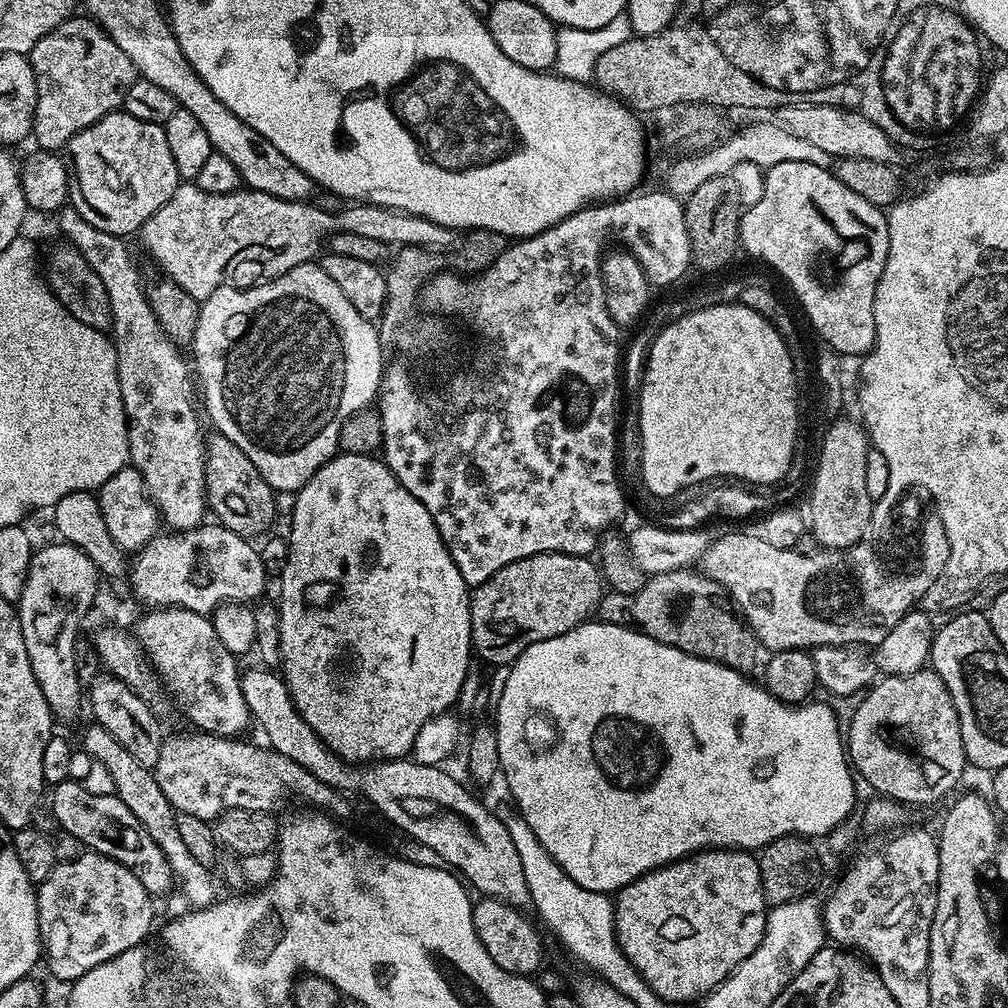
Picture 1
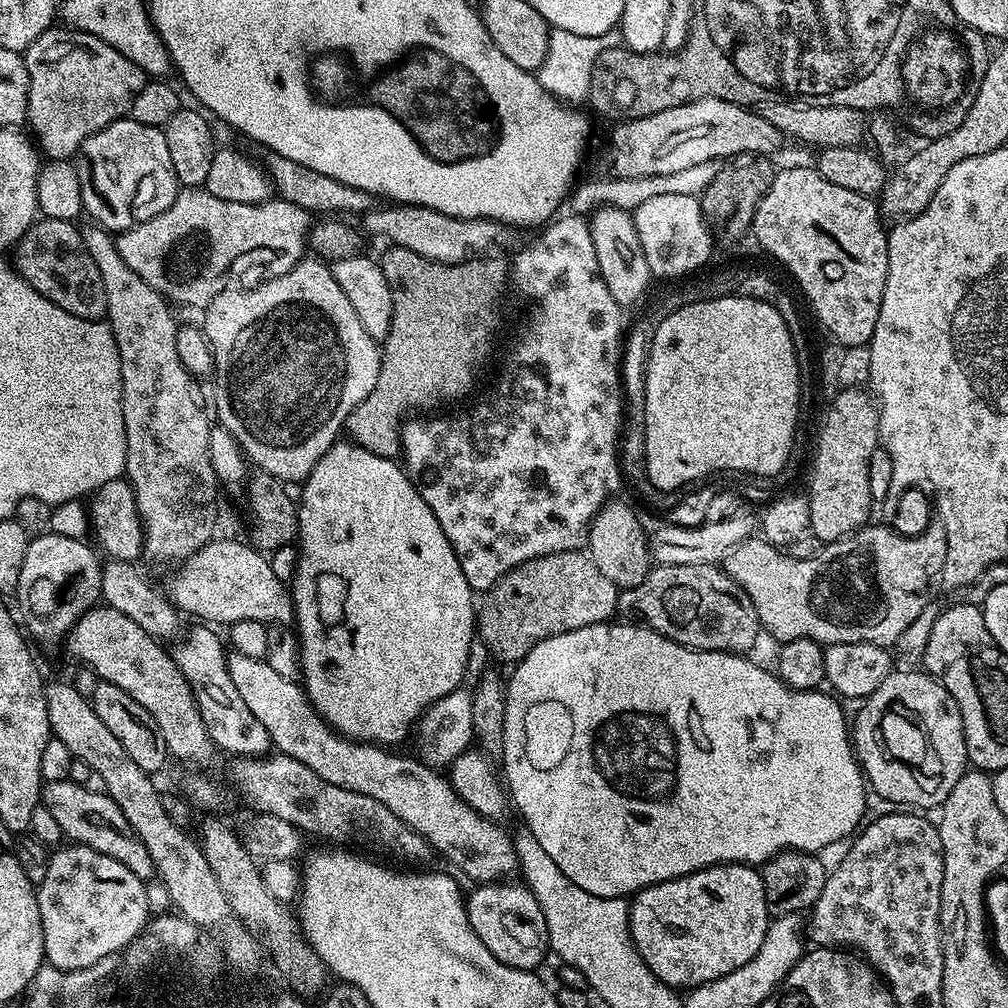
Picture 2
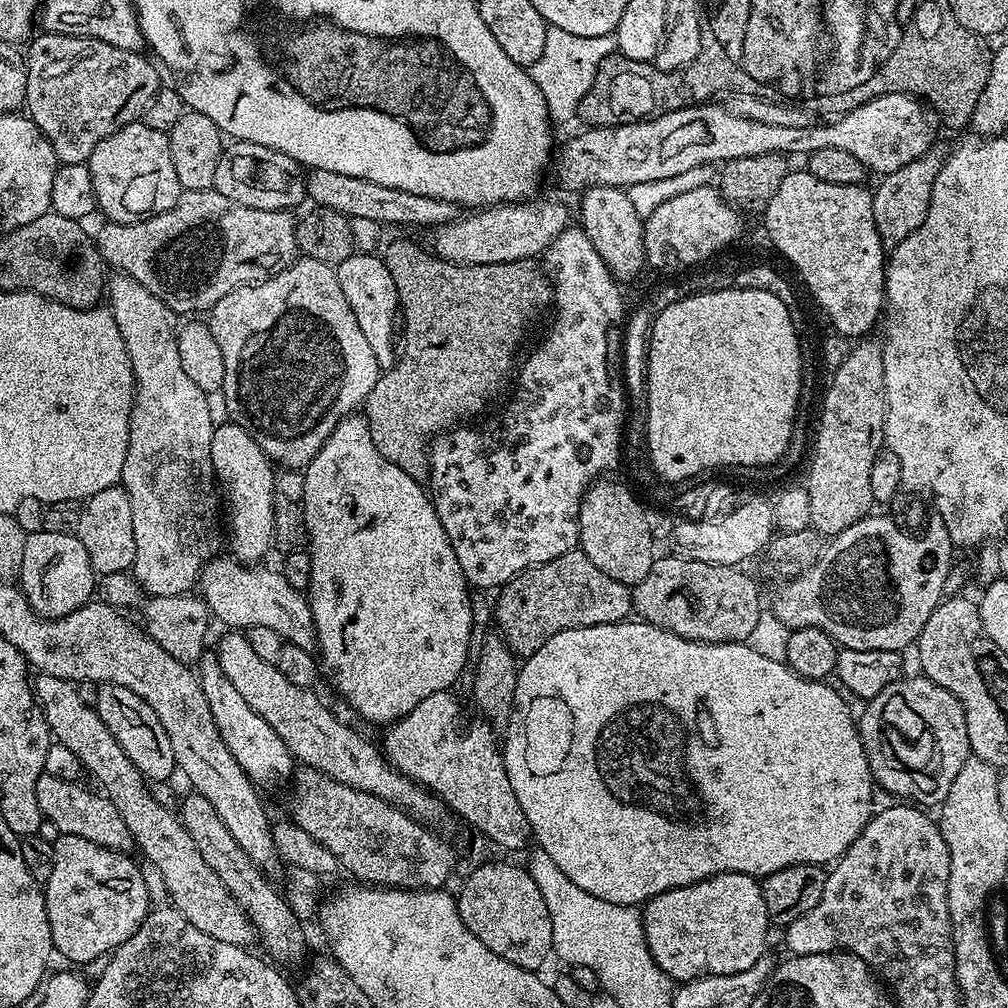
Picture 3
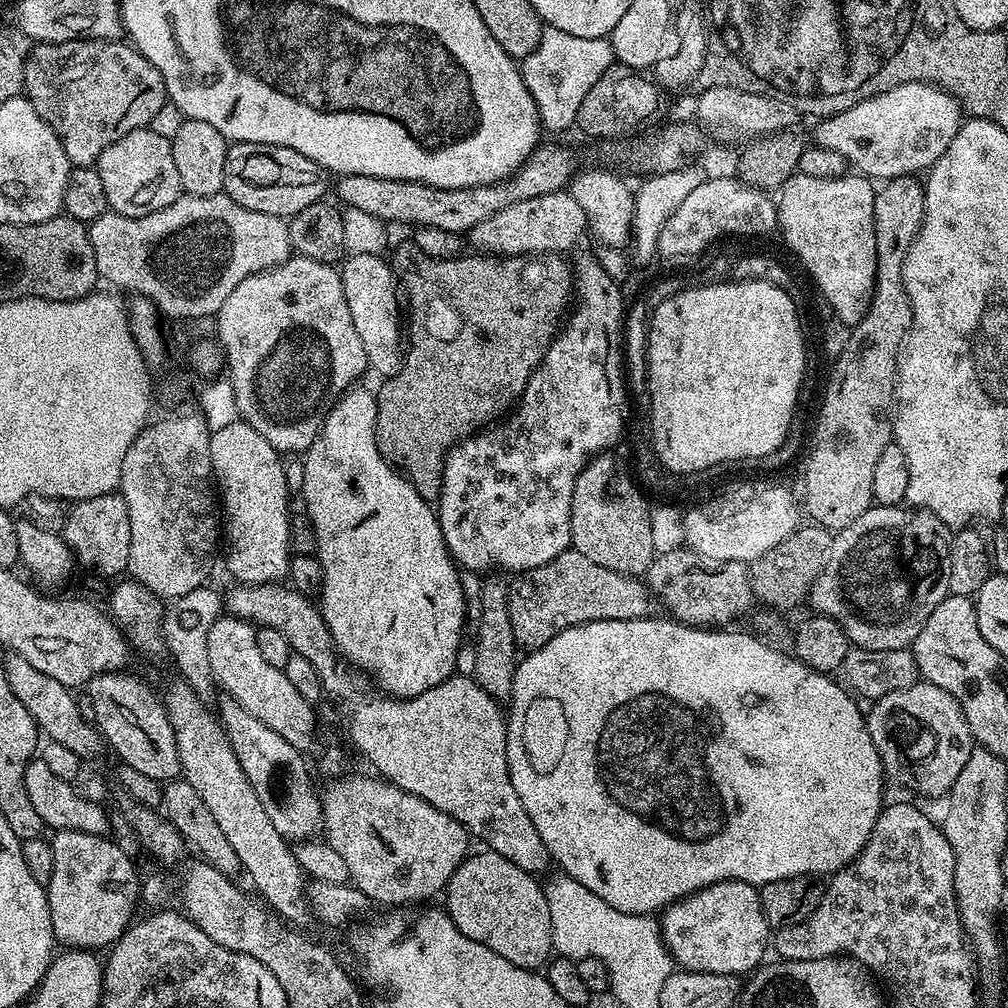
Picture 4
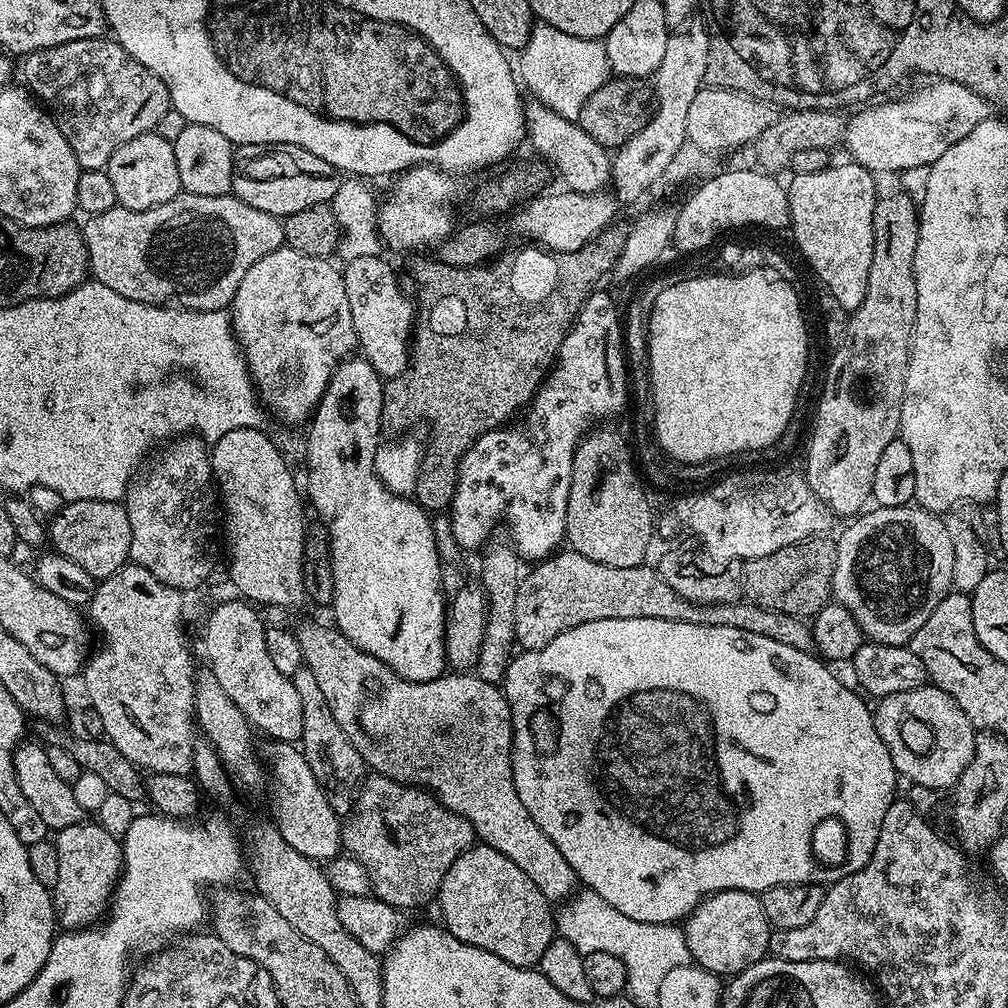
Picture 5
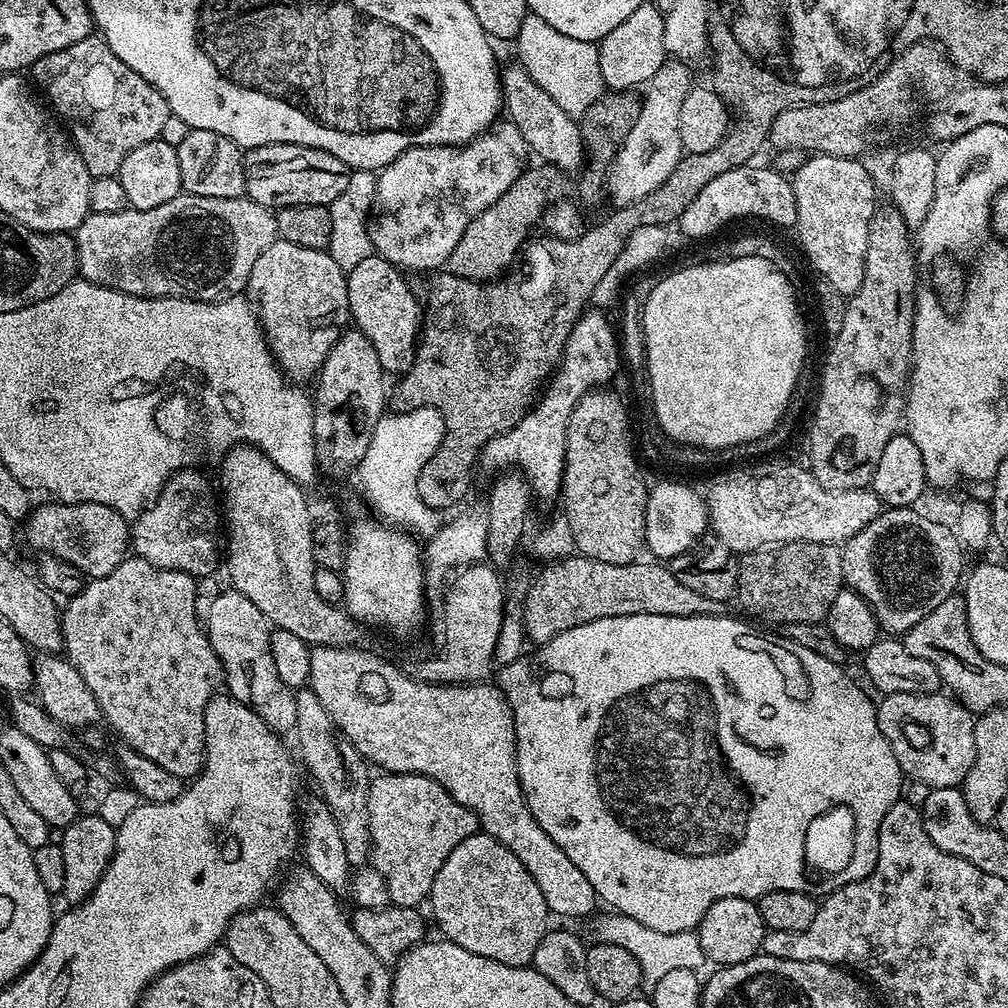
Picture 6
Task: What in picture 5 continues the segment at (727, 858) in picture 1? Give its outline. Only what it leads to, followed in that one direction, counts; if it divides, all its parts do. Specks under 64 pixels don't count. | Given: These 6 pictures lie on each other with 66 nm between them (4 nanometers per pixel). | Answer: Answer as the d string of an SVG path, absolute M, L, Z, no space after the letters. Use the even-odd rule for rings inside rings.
M722 890L715 892L698 905L683 921L682 931L686 938L686 946L690 950L693 961L707 972L721 978L731 978L737 972L754 966L769 955L768 943L773 929L770 927L766 914L762 910L760 896L746 890Z

